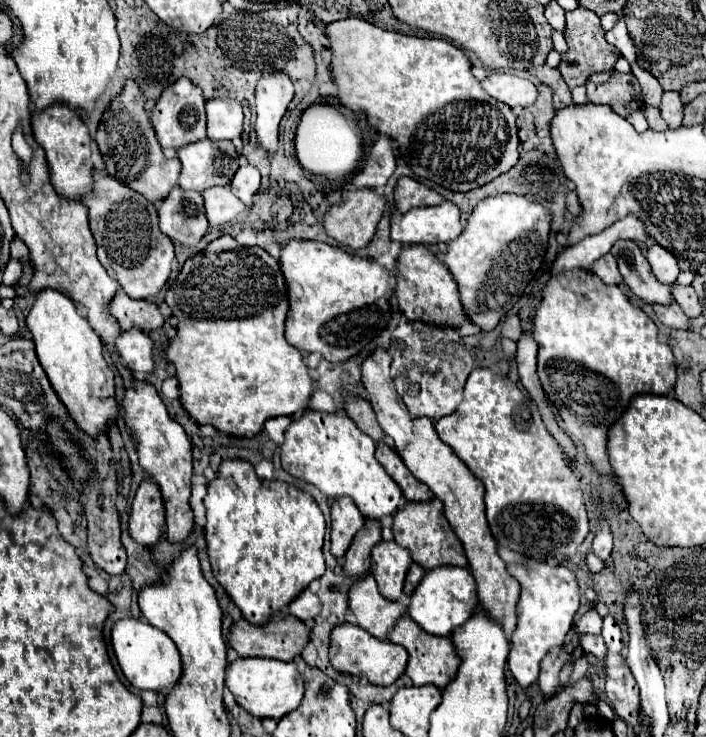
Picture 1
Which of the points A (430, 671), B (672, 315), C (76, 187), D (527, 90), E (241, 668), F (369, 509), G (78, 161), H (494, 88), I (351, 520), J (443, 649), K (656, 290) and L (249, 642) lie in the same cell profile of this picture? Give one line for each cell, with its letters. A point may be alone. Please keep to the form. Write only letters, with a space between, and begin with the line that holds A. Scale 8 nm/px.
A J
B
C G
D H
E
F
I
K
L

